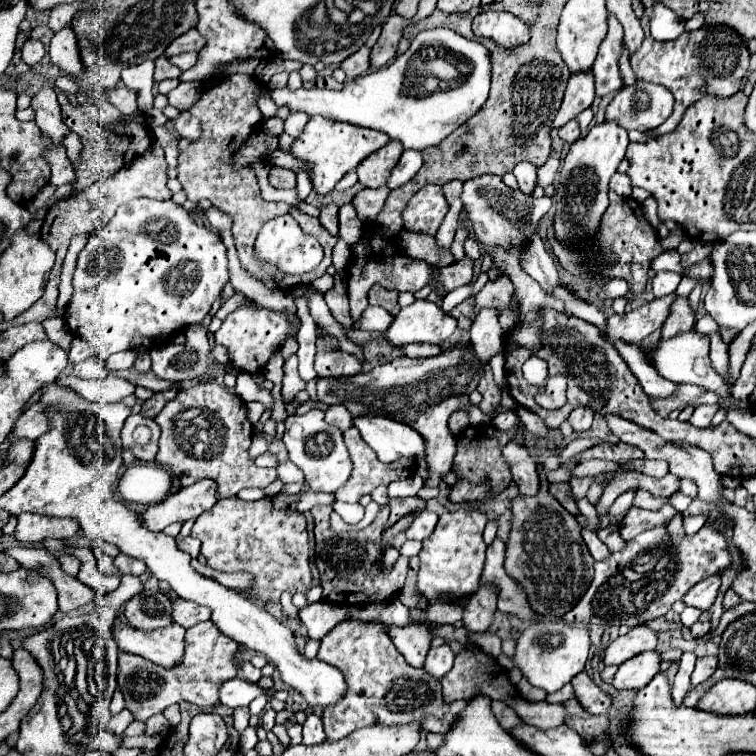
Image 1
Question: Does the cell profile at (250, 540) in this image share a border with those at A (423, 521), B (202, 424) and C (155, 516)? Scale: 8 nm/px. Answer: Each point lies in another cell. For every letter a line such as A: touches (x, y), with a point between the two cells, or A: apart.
A: apart
B: touches (227, 497)
C: touches (208, 510)

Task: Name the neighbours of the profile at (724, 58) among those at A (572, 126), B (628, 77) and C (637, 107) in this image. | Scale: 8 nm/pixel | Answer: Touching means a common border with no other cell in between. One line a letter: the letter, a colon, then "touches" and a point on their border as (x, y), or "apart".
A: apart
B: touches (632, 68)
C: touches (671, 94)

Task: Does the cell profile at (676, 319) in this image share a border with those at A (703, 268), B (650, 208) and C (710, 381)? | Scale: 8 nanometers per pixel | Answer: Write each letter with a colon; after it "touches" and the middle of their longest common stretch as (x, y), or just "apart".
A: apart
B: apart
C: touches (678, 334)

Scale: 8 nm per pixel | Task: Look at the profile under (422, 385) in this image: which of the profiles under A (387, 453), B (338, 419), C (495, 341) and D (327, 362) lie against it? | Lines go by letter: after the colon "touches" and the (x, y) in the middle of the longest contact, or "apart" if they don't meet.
A: touches (401, 422)
B: touches (343, 406)
C: touches (474, 354)
D: touches (339, 376)

